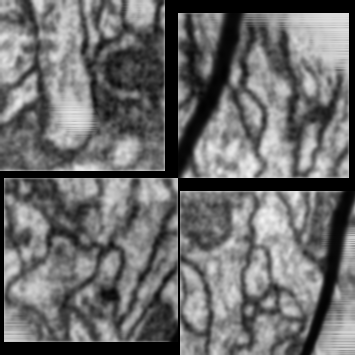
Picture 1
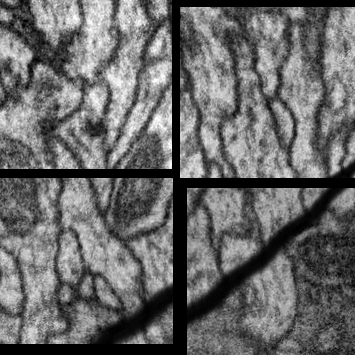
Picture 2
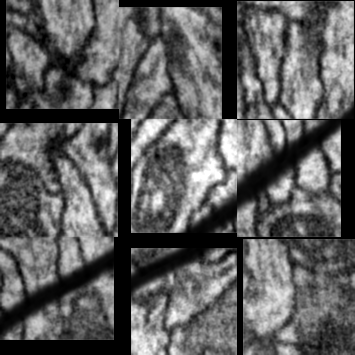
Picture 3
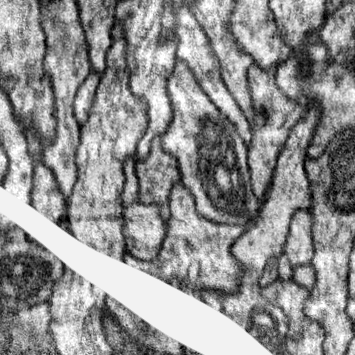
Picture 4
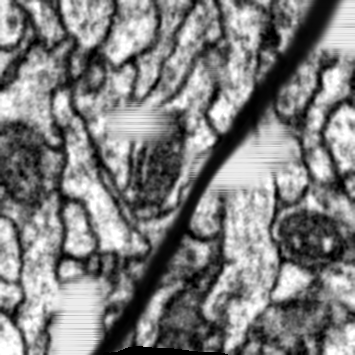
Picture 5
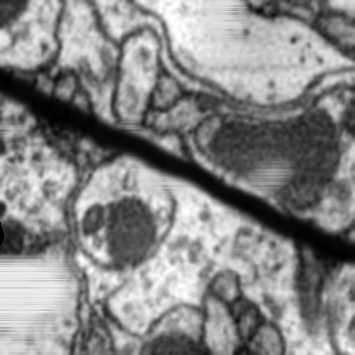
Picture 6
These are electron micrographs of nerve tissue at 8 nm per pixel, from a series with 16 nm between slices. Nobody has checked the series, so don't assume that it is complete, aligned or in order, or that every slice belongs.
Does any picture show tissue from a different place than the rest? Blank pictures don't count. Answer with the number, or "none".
6

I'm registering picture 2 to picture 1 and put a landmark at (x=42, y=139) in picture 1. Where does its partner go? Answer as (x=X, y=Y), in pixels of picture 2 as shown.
(x=245, y=324)

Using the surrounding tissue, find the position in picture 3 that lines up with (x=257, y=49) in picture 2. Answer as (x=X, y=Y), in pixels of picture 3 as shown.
(x=258, y=52)

